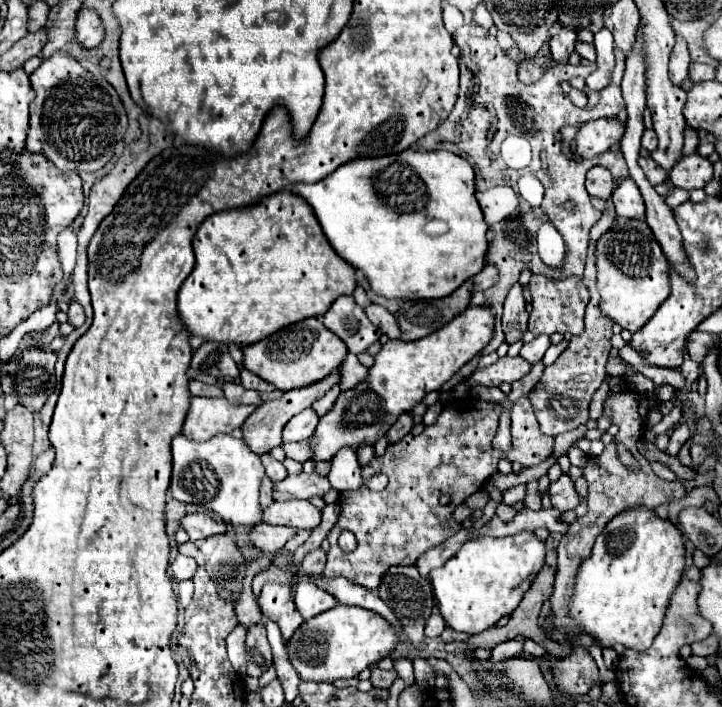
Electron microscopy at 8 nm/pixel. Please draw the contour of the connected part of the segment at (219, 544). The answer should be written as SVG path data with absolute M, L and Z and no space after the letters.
M215 535L203 541L187 541L177 545L177 551L189 555L203 567L217 583L223 599L233 603L233 593L239 591L239 579L243 579L243 555L239 547L225 535Z

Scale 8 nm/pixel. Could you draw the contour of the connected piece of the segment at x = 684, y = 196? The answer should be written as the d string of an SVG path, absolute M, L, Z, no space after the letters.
M677 187L665 197L665 201L667 201L667 205L669 205L671 209L675 209L675 207L681 205L681 203L685 203L687 199L689 199L689 193L683 191L683 189L677 189Z

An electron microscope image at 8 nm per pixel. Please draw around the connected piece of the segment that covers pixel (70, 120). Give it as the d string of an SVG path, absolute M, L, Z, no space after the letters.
M55 51L41 61L31 73L31 87L35 89L35 99L29 105L31 119L25 147L31 153L43 153L61 171L101 169L127 131L127 115L115 89L103 77L93 79L65 51Z

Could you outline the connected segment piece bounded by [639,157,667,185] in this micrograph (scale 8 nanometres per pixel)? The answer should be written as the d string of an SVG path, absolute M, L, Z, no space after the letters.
M651 157L649 159L639 159L639 165L641 165L641 169L645 171L645 175L647 175L647 179L653 183L653 185L659 185L659 183L663 183L665 179L667 179L667 171L663 169L663 167L659 167Z

